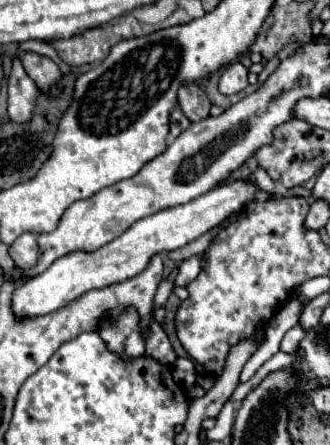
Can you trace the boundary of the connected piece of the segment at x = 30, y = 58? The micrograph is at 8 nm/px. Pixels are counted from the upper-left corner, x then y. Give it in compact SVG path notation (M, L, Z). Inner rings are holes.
M26 52L22 58L26 74L36 82L36 86L42 92L50 92L52 84L56 84L62 78L62 72L58 64L46 56L40 56L36 52Z

